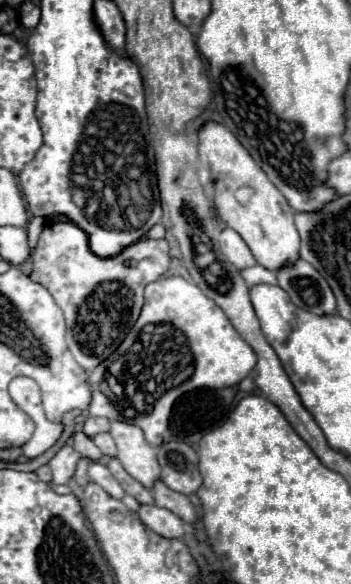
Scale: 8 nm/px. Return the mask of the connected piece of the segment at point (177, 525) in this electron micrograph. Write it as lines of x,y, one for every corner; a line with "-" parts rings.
142,504
138,510
138,518
156,534
164,538
182,538
184,528
182,520
166,508
158,508
154,504

